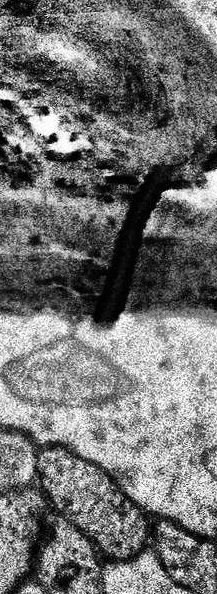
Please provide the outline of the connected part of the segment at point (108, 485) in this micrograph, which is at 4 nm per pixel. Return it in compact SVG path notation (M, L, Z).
M58 446L38 449L38 474L36 481L48 505L57 509L79 532L86 534L97 547L100 557L110 562L131 560L146 553L151 542L151 522L145 511L129 499L113 477Z

